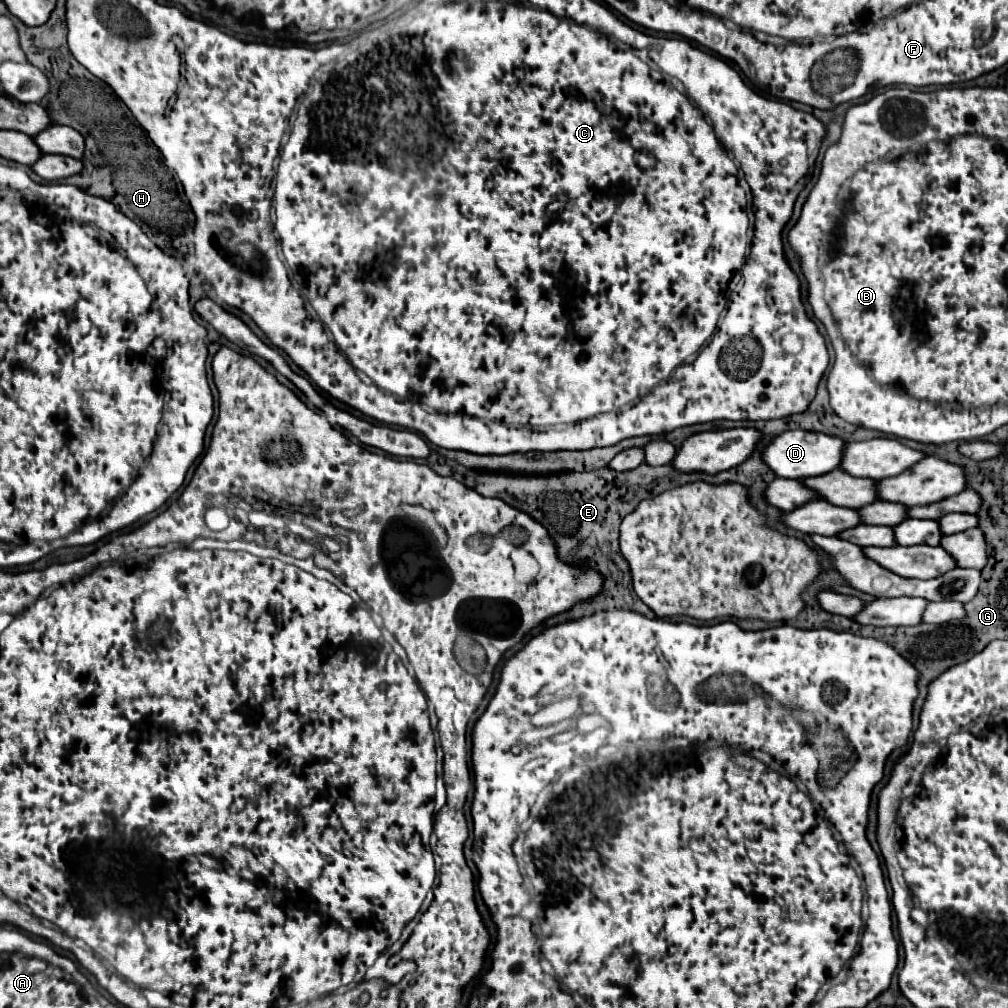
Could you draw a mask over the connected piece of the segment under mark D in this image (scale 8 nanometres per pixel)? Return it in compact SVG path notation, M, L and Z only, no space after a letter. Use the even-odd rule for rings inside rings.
M787 430L771 440L771 444L763 452L763 460L777 476L803 480L819 474L829 474L831 470L841 468L843 450L845 450L845 442L837 436L809 432L809 430ZM799 474L807 474L807 476L799 476Z

